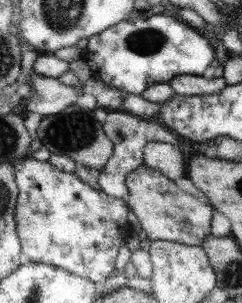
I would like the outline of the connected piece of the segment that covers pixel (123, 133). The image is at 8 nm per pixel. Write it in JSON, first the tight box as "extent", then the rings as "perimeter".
{"extent":[99,111,180,199],"perimeter":[[[110,111],[103,128],[106,135],[114,143],[115,152],[112,159],[105,165],[105,168],[100,171],[99,182],[102,190],[118,199],[127,196],[126,174],[143,165],[142,150],[146,143],[159,142],[174,146],[180,145],[177,135],[174,135],[161,124],[148,122],[144,118],[130,115],[126,111]]]}

